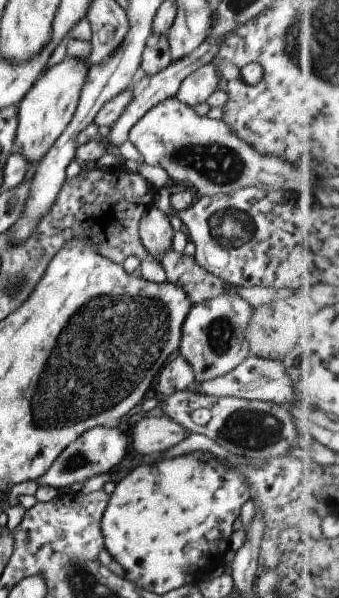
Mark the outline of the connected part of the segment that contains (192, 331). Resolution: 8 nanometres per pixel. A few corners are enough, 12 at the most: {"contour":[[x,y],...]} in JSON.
{"contour":[[236,293],[192,305],[178,354],[200,383],[250,355]]}

